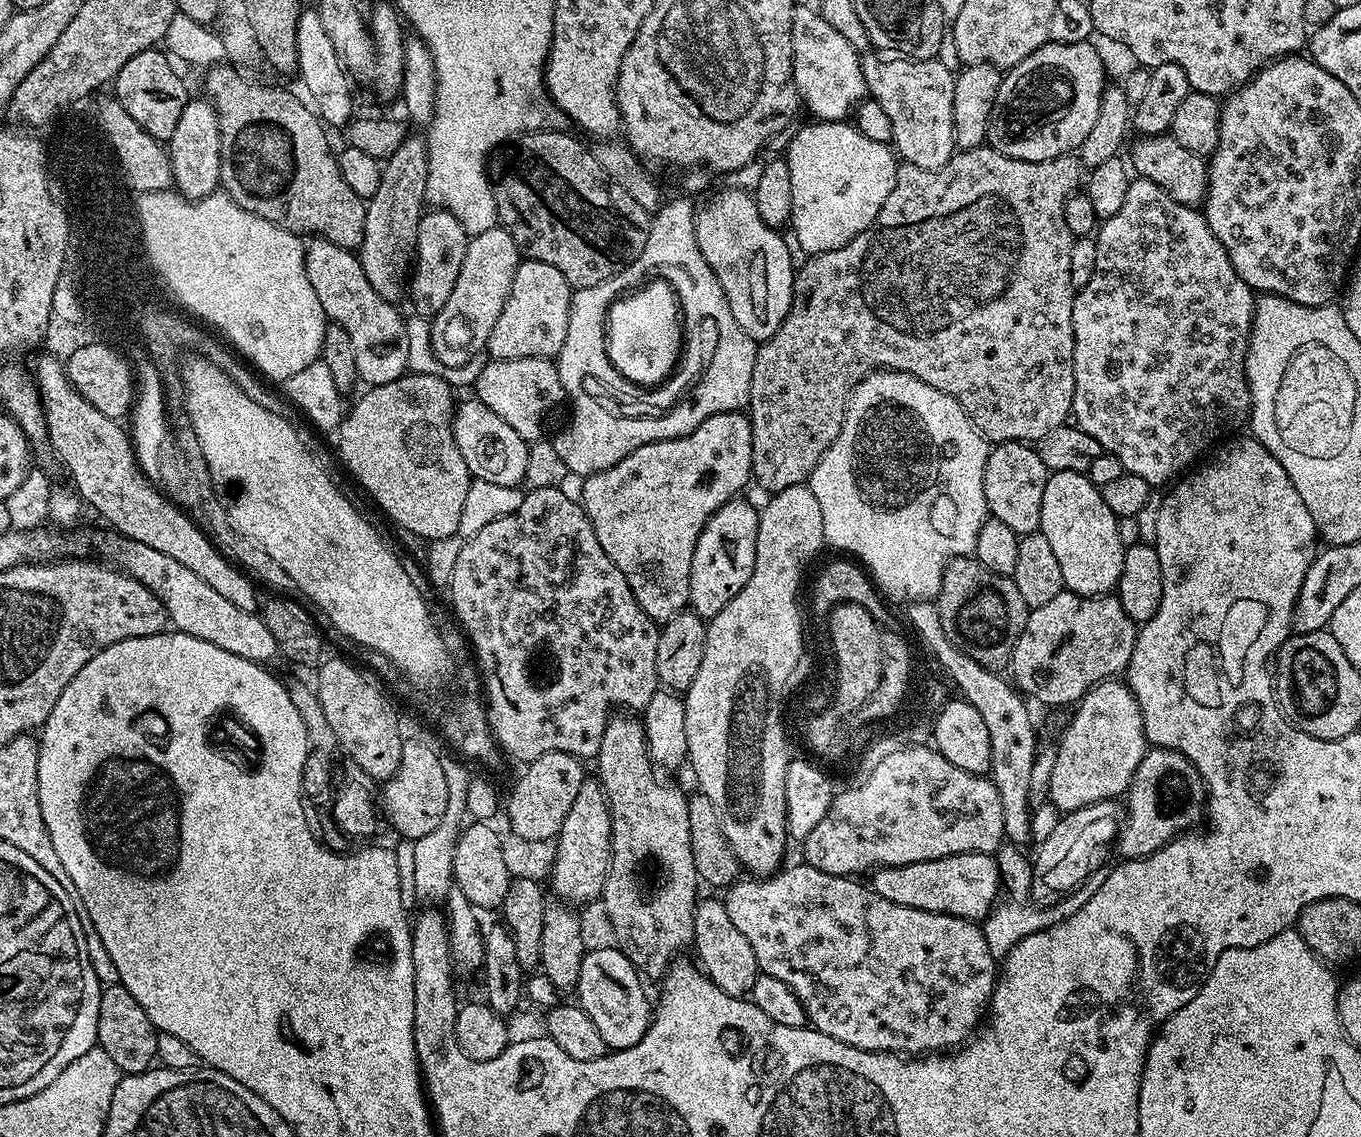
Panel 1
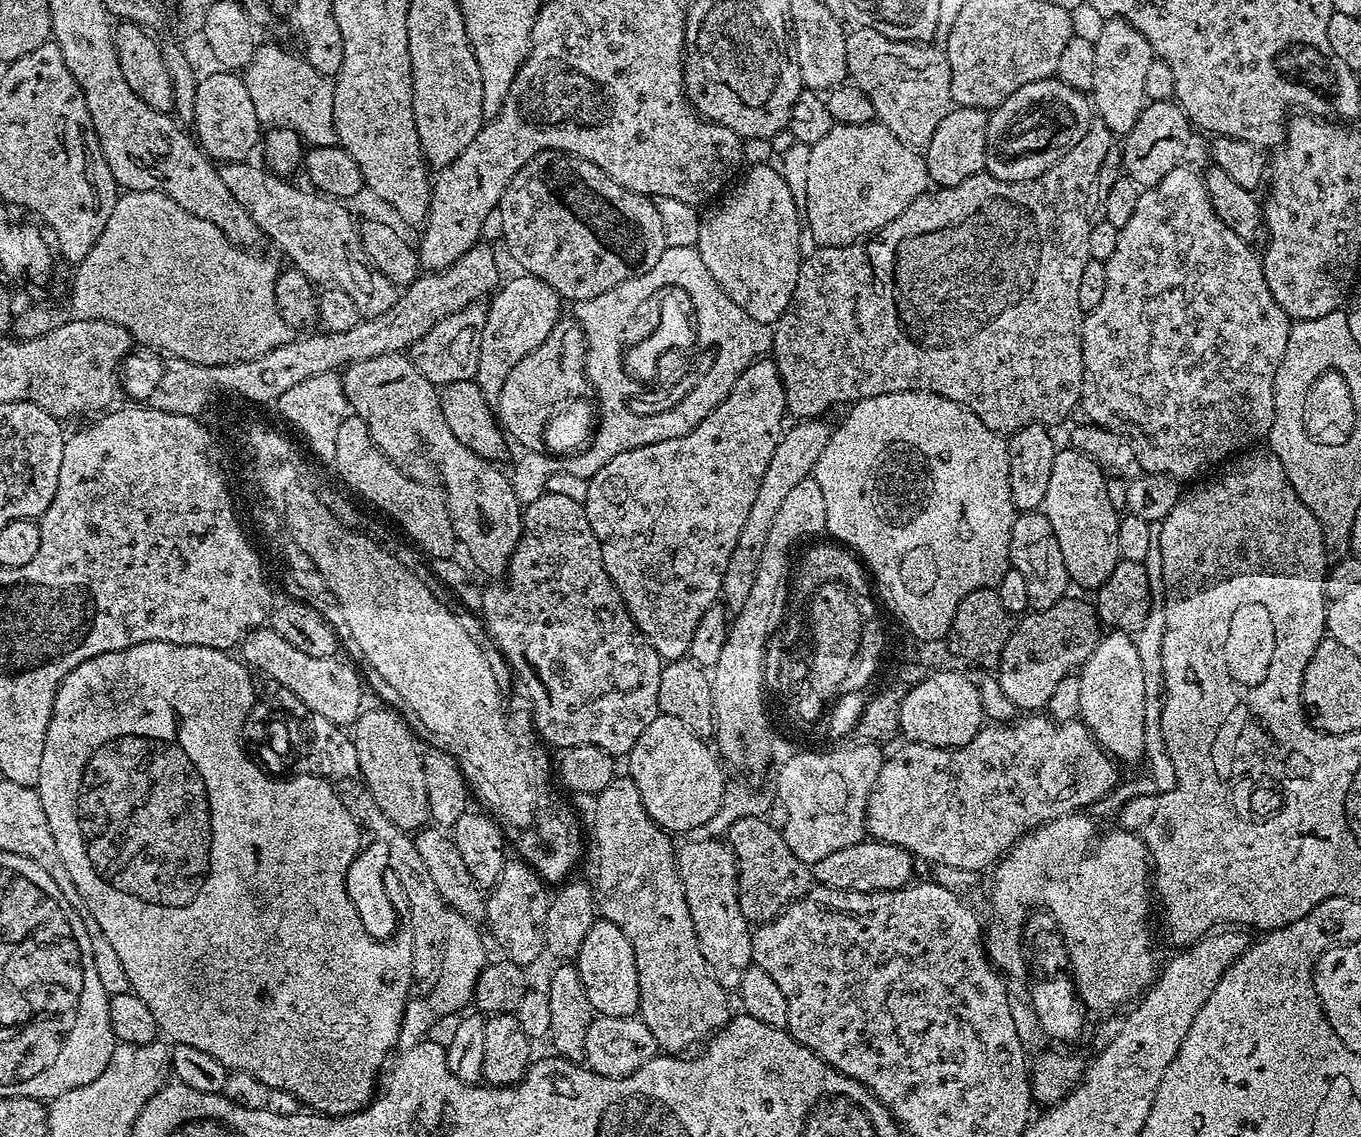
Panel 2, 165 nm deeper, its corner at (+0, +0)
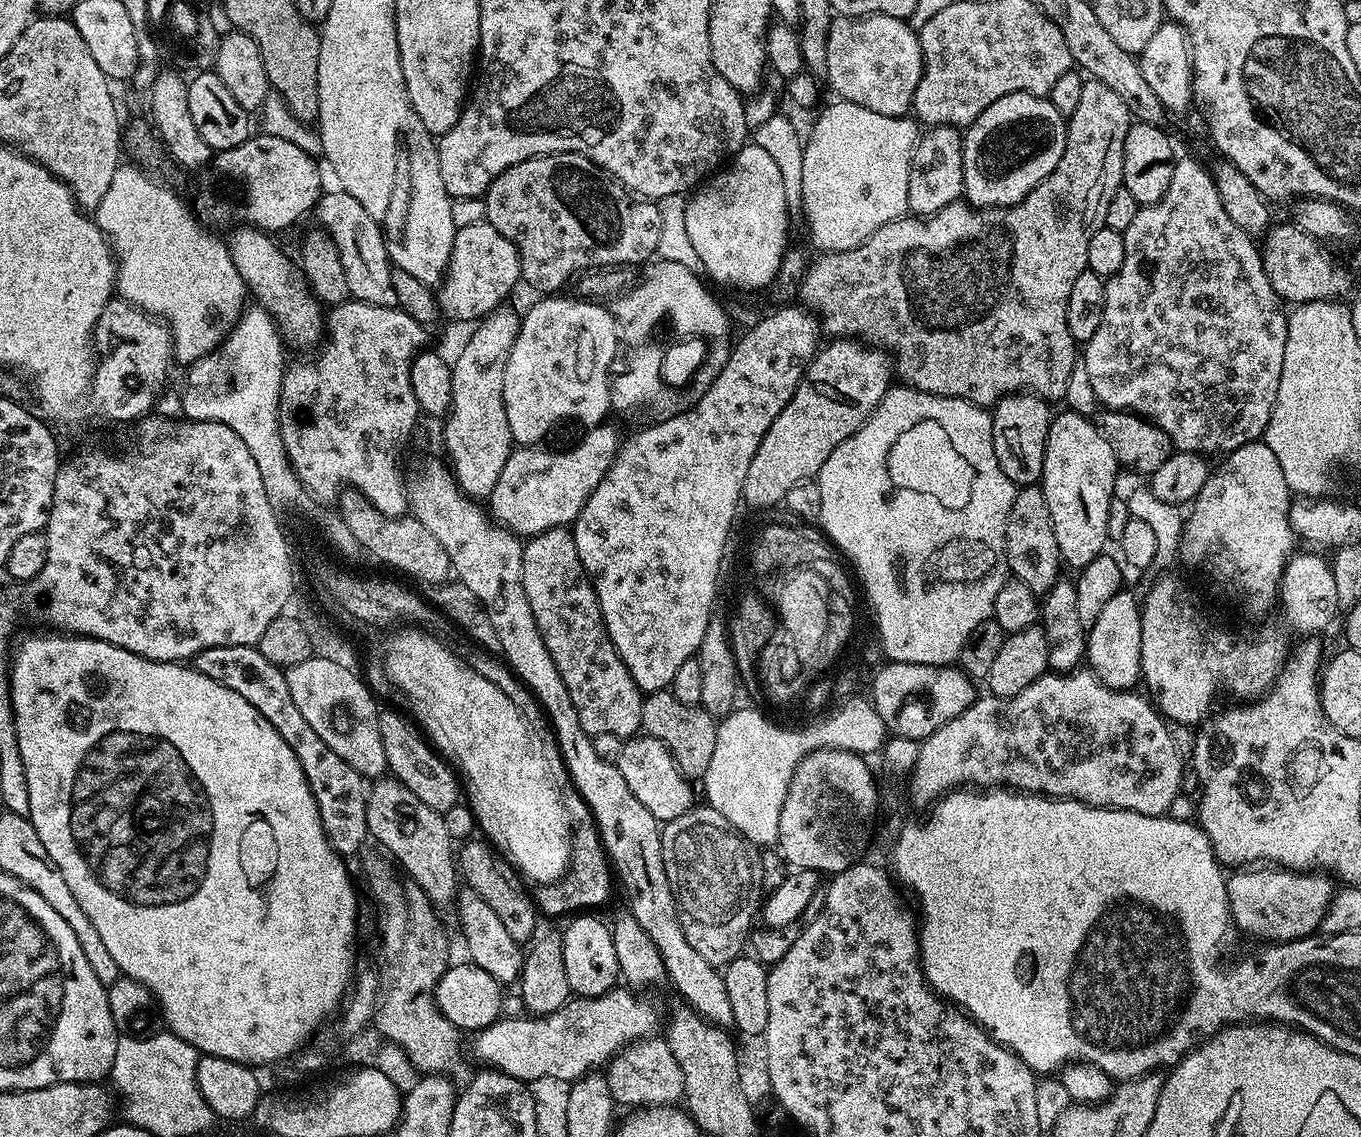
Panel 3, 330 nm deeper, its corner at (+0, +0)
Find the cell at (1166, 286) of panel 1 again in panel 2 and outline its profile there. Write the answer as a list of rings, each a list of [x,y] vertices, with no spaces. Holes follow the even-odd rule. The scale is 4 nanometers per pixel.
[[[1183,166],[1170,169],[1156,184],[1147,185],[1137,195],[1136,204],[1129,217],[1124,224],[1119,225],[1114,252],[1108,260],[1103,261],[1104,297],[1102,302],[1087,309],[1080,325],[1082,386],[1078,408],[1088,415],[1085,417],[1091,423],[1125,436],[1132,443],[1140,467],[1145,472],[1166,474],[1181,482],[1195,481],[1209,470],[1215,469],[1225,458],[1251,449],[1257,442],[1263,441],[1272,428],[1274,406],[1278,403],[1272,390],[1272,382],[1276,377],[1276,365],[1285,356],[1290,317],[1284,313],[1282,306],[1278,306],[1278,302],[1274,302],[1274,294],[1270,294],[1270,288],[1266,286],[1260,269],[1260,259],[1257,253],[1252,253],[1252,247],[1249,241],[1238,238],[1238,234],[1234,234],[1234,230],[1230,230],[1226,222],[1218,218],[1208,198],[1208,192],[1204,189],[1203,179]]]

